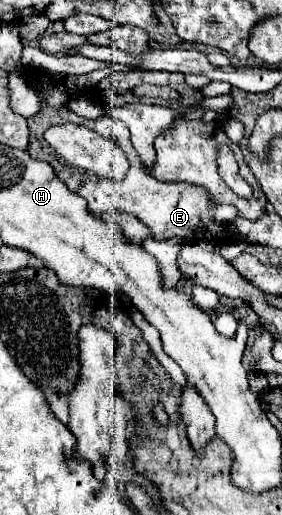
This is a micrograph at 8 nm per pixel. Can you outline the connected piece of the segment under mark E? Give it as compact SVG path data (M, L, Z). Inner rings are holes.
M42 104L42 112L28 118L28 128L30 128L30 146L28 146L28 154L36 160L44 160L50 166L54 166L54 172L58 174L58 178L66 180L70 190L80 194L82 198L86 198L88 202L88 210L92 210L92 214L102 214L102 212L128 212L134 214L136 218L140 218L142 224L146 224L152 232L152 238L156 240L166 240L166 238L182 238L184 242L214 242L214 244L224 244L226 240L230 240L230 234L226 234L226 224L216 222L212 216L212 208L214 202L208 196L208 192L202 186L194 186L188 182L160 182L156 178L152 178L148 174L148 170L142 166L136 150L130 144L130 132L128 128L112 118L110 114L98 118L98 120L86 120L80 118L78 114L70 112L66 106L62 106L60 110L52 110L46 104ZM60 122L74 122L74 124L82 124L114 142L120 144L120 148L128 154L130 158L130 170L124 176L124 180L116 182L110 178L98 178L90 172L84 170L76 170L70 164L62 164L62 158L54 158L54 152L50 150L48 142L44 140L44 132Z

